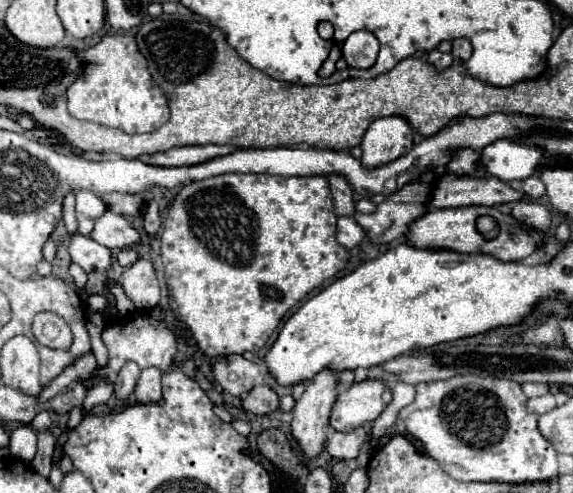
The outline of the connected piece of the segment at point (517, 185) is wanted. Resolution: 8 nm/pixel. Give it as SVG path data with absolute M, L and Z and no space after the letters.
M532 175L528 179L520 179L520 181L512 181L510 187L514 187L516 191L522 191L530 199L538 199L538 197L542 197L546 193L546 187L544 187L544 183L542 183L542 179L538 175Z

